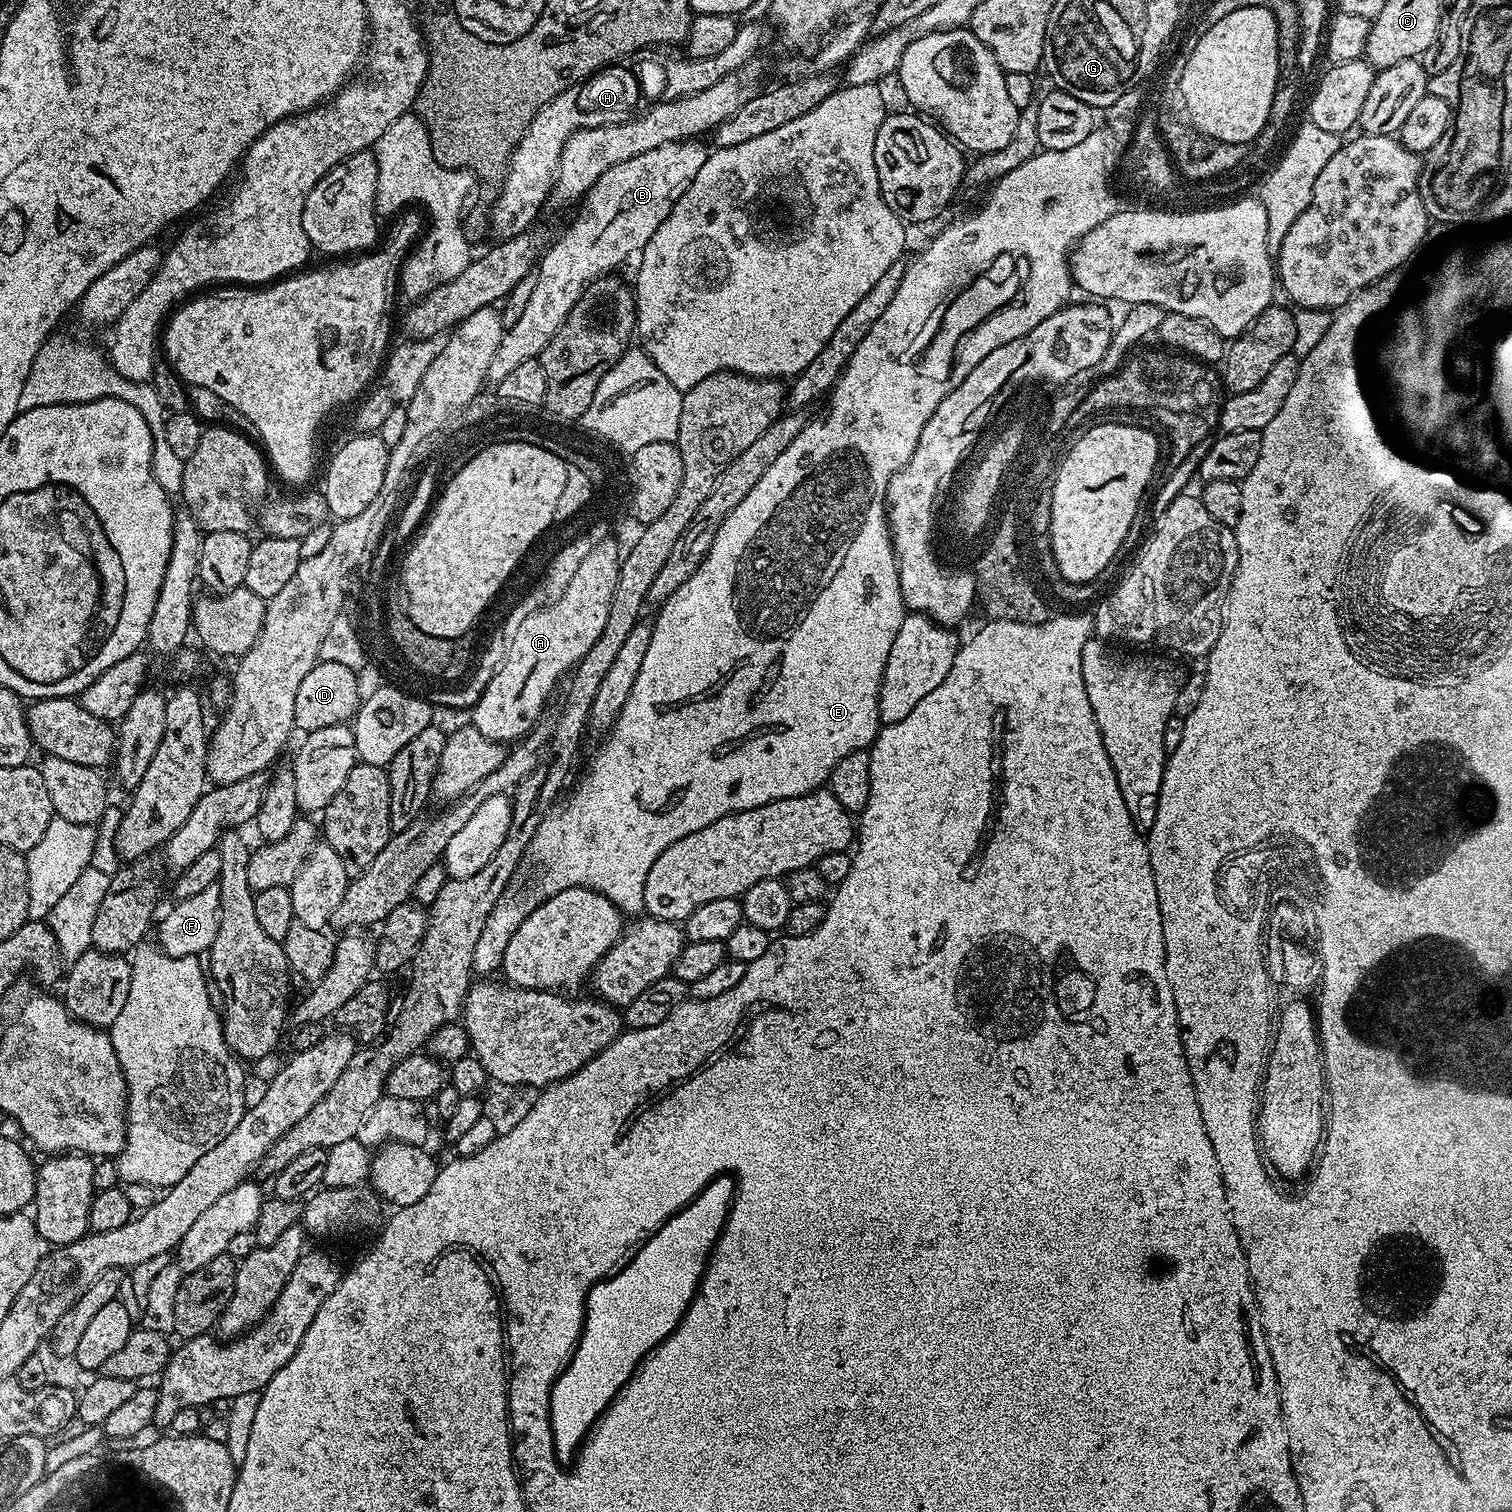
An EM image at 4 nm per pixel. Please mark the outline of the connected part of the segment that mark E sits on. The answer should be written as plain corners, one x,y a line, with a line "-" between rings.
1097,130
1090,133
1086,139
1078,142
1078,146
1070,146
1070,150
1037,151
1030,162
1022,162
1018,170
1010,170
1006,178
987,189
988,197
977,212
942,229
913,260
907,261
908,269
898,290
894,290
894,298
890,298
890,306
886,306
882,318
870,326
870,334
866,334
858,350
854,350
854,358
850,358
840,381
826,397
828,405
817,416
813,415
809,419
798,438
794,438
794,442
790,442
790,446
786,446
786,450
774,458
774,466
770,466
770,470
758,478
754,490
750,490
750,494
746,494
746,498
742,498
742,502
730,510
726,522
718,526
714,546
710,546
710,554
706,554
702,566
698,566
698,570
686,582
682,582
682,586
678,586
678,590
674,590
674,594
670,594
668,601
655,613
650,647
646,649
642,670
638,670
634,690
630,690
630,698
626,698
626,706
622,706
622,714
618,714
612,731
603,737
604,745
589,762
588,773
577,782
572,793
567,793
568,800
566,796
552,805
530,842
527,859
540,860
540,873
525,888
508,887
486,918
486,926
478,937
478,943
474,945
472,971
477,977
491,977
495,973
492,971
495,968
497,971
503,965
506,946
510,938
514,938
514,930
522,926
525,918
543,900
549,900
567,888
589,888
606,897
621,913
643,913
650,866
658,862
666,846
674,846
678,838
686,838
694,834
694,830
702,830
702,826
710,826
710,822
723,816
766,806
782,798
798,798
823,788
831,778
834,766
838,766
846,754
871,749
882,727
878,714
878,694
882,674
886,670
886,658
890,658
890,646
894,646
898,626
902,626
906,615
896,551
892,548
892,534
888,527
888,483
896,472
902,471
910,462
918,446
922,426
926,426
938,402
942,402
950,390
959,386
966,374
970,374
970,370
974,370
974,366
978,366
986,354
990,354
990,350
998,350
998,346
1006,346
1006,342
1014,342
1014,338
1030,334
1038,322
1046,322
1050,314
1065,307
1073,299
1070,253
1090,234
1090,230
1106,222
1106,218
1110,218
1118,208
1108,189
1108,144
1102,132

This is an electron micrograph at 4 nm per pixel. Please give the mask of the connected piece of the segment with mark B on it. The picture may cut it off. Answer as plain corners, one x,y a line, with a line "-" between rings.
699,139
679,140
666,146
658,146
658,150
646,150
646,154
638,154
638,158
630,158
626,162
618,162
618,166
610,166
602,178
592,183
588,195
583,197
584,213
557,238
545,247
535,269
538,274
538,286
534,286
530,303
514,326
506,329
498,351
494,354
494,362
490,362
487,383
499,386
506,374
511,374
522,362
530,362
544,353
544,348
558,334
562,322
574,310
578,298
593,280
599,280
616,270
627,256
635,257
643,252
646,242
654,238
654,230
666,222
666,214
674,210
674,202
686,194
690,182
694,182
694,174
702,170
702,162
706,162
709,149
700,145

